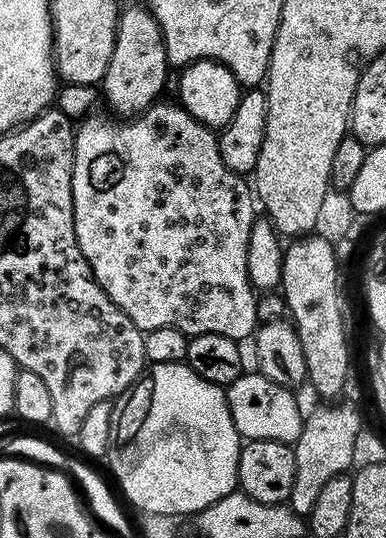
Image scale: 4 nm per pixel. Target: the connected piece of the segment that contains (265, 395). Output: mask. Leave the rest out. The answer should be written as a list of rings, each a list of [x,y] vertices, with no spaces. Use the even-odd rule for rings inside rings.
[[[245,371],[227,386],[228,410],[241,438],[249,441],[282,441],[295,443],[304,426],[305,414],[291,388],[279,385],[259,371]]]

